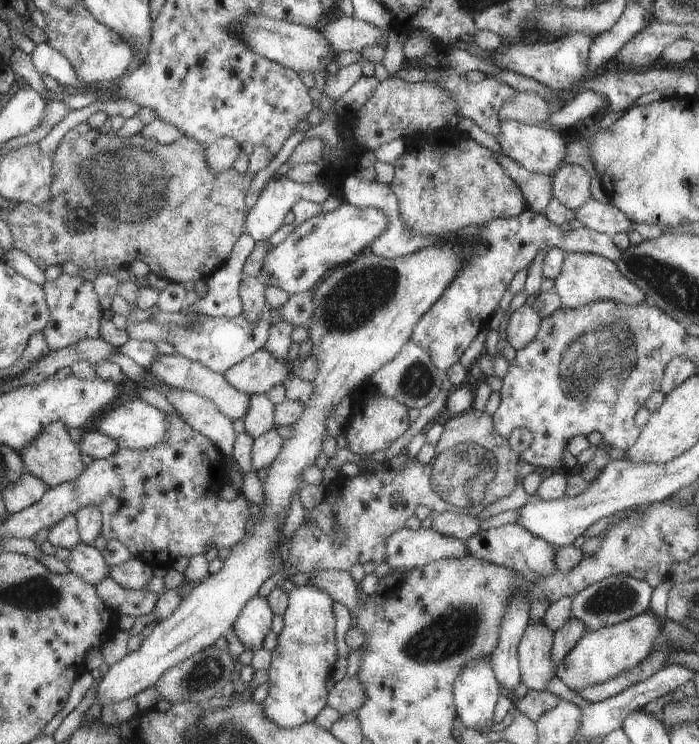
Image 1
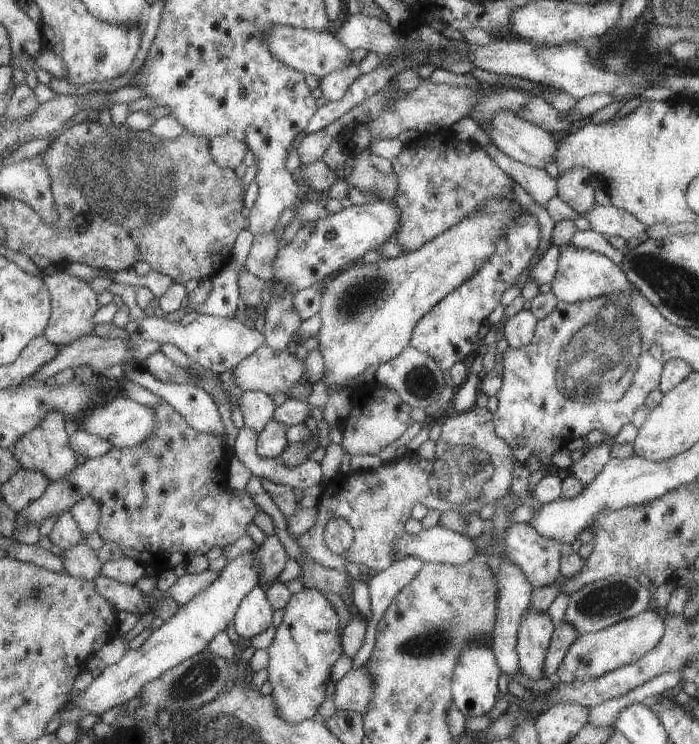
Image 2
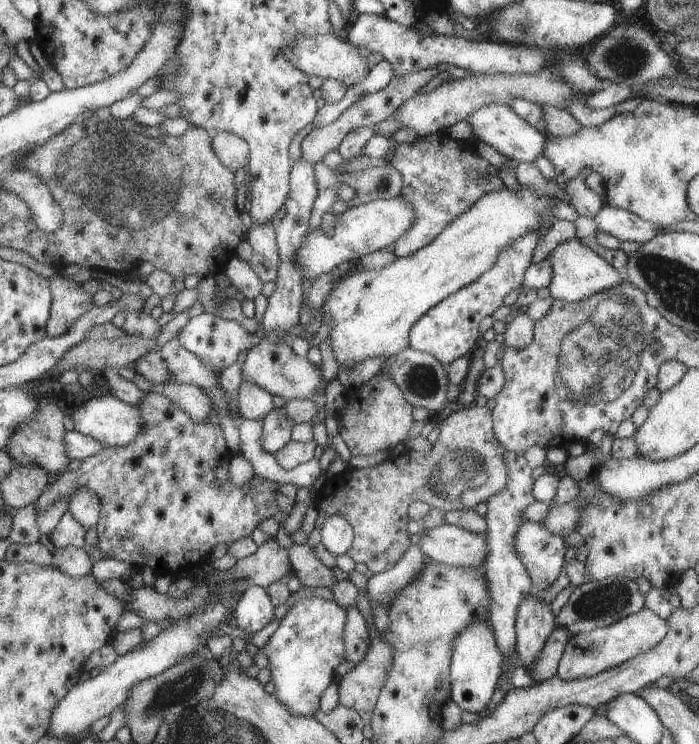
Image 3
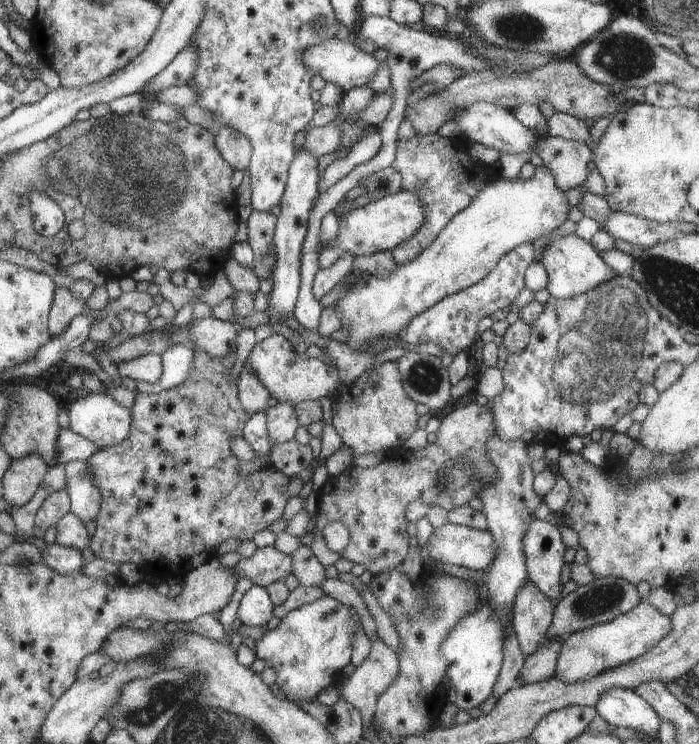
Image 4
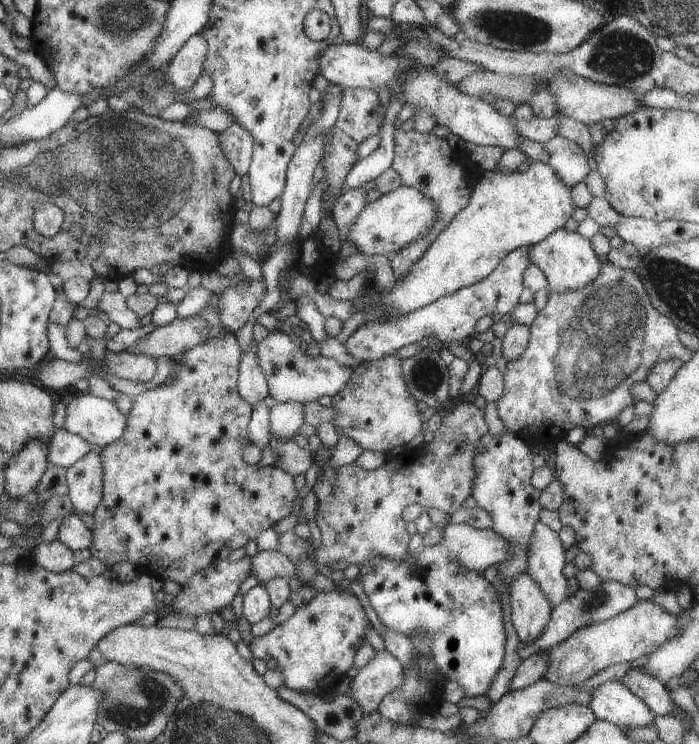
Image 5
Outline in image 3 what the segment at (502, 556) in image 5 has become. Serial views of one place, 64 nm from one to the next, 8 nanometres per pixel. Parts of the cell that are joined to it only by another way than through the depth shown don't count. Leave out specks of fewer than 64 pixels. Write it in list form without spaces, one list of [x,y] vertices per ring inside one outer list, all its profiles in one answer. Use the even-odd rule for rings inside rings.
[[[447,523],[426,530],[425,536],[409,534],[408,542],[409,545],[419,544],[421,552],[433,563],[454,567],[481,567],[488,546],[485,532],[472,533]]]

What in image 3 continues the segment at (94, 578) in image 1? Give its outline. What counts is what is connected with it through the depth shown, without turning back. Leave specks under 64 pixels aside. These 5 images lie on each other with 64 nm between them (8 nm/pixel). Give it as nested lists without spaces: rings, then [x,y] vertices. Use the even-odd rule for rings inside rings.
[[[85,547],[56,548],[51,555],[51,565],[71,578],[90,574],[92,562]]]

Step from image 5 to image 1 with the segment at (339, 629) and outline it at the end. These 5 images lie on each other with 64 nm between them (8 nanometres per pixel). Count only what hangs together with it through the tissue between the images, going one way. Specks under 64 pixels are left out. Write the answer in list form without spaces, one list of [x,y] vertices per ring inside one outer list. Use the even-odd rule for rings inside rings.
[[[297,585],[288,592],[285,610],[282,612],[283,627],[276,636],[276,645],[270,652],[267,673],[268,691],[261,700],[265,716],[278,727],[295,728],[313,721],[326,705],[325,680],[329,666],[335,662],[335,616],[329,594],[313,585]]]

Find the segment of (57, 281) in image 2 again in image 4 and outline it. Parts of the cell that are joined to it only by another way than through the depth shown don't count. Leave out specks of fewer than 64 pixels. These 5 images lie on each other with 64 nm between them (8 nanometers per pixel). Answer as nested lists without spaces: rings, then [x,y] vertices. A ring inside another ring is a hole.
[[[57,287],[52,310],[49,313],[49,334],[58,335],[75,316],[81,314],[86,307],[84,300],[74,299],[68,292],[68,288]]]

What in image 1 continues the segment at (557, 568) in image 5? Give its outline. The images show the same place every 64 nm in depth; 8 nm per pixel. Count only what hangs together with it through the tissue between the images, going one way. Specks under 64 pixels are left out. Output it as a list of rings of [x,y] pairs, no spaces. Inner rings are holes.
[[[517,523],[481,529],[466,539],[465,544],[469,555],[513,569],[532,583],[542,577],[547,577],[556,570],[555,547]]]

